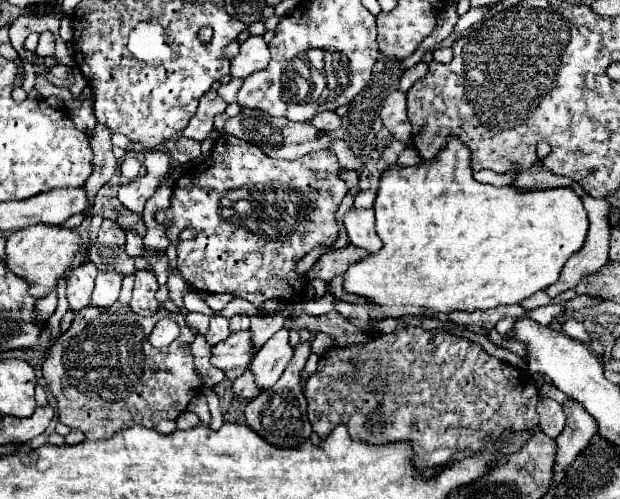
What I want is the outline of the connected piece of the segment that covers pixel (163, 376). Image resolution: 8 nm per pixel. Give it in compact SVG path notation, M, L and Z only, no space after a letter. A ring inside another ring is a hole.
M85 307L85 311L79 311L75 315L73 325L67 333L63 333L57 339L47 359L43 361L43 379L49 391L53 393L53 397L57 399L59 421L71 429L83 431L85 439L93 439L93 441L109 439L117 431L129 429L133 425L143 425L165 435L173 433L177 415L187 409L189 401L193 399L193 395L199 393L201 387L201 377L195 373L193 355L189 349L189 345L195 339L195 333L185 325L185 317L181 313L169 313L165 309L159 309L159 313L153 317L139 317L133 311L117 313L115 309ZM163 317L175 319L181 333L169 347L155 349L149 343L149 335L151 335L149 331Z

